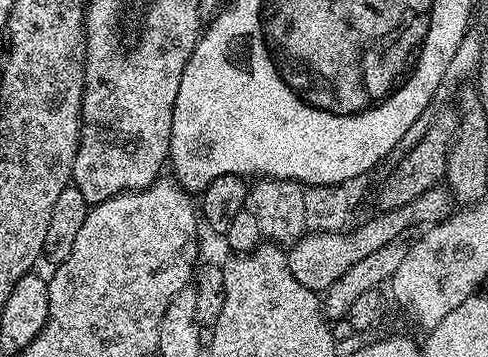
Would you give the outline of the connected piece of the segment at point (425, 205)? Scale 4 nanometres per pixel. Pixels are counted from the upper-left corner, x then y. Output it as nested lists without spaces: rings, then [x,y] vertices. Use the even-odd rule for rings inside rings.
[[[437,185],[424,191],[423,195],[410,204],[379,212],[376,214],[378,216],[364,222],[354,231],[348,229],[343,232],[307,232],[300,240],[295,241],[287,252],[289,270],[298,282],[310,290],[317,293],[325,292],[325,289],[340,275],[344,275],[350,267],[380,250],[385,244],[399,240],[403,236],[402,232],[412,227],[429,227],[445,221],[455,207],[456,202],[449,189],[444,185]]]

